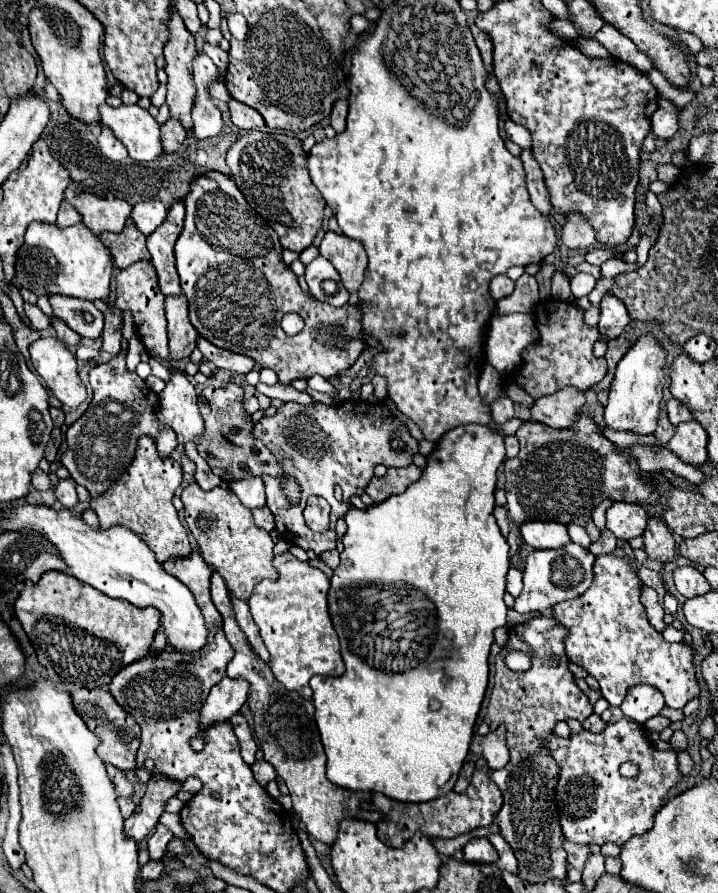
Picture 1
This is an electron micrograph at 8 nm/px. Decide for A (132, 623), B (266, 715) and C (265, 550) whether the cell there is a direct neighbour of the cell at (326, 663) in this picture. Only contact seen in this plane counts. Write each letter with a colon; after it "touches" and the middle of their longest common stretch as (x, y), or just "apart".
A: apart
B: touches (285, 686)
C: touches (266, 578)

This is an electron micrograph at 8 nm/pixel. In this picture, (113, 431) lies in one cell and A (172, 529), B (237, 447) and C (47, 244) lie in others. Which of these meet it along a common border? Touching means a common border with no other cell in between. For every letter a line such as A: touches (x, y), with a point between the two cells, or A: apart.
A: touches (128, 465)
B: apart
C: apart

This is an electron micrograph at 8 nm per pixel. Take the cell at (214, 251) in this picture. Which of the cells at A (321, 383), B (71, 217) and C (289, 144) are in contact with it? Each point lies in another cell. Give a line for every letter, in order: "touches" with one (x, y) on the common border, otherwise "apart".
A: touches (319, 375)
B: apart
C: touches (256, 211)

